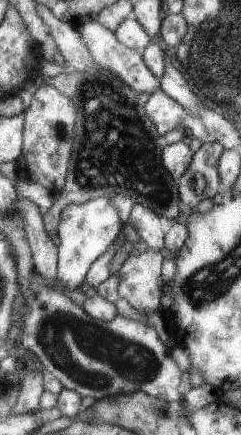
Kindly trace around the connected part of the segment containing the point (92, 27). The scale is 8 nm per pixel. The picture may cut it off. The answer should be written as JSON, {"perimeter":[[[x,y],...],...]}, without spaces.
{"perimeter":[[[94,20],[92,22],[84,21],[76,27],[80,32],[82,39],[86,42],[91,56],[98,66],[101,66],[113,74],[116,74],[124,83],[127,83],[134,91],[138,93],[151,94],[155,89],[161,89],[159,77],[153,74],[151,69],[148,69],[147,63],[141,52],[134,51],[122,43],[119,43],[118,38],[107,27],[104,27],[100,22]]]}

